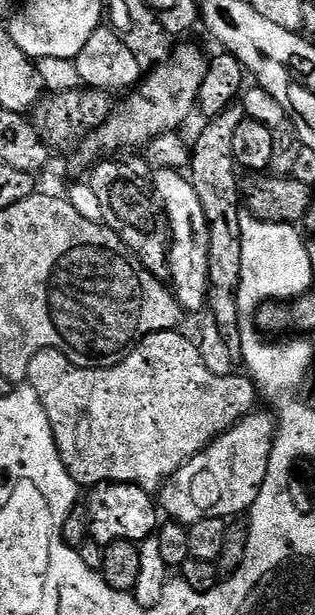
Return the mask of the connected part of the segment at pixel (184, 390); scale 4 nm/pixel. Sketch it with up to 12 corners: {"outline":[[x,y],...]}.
{"outline":[[183,331],[27,383],[78,485],[159,493],[257,411]]}

